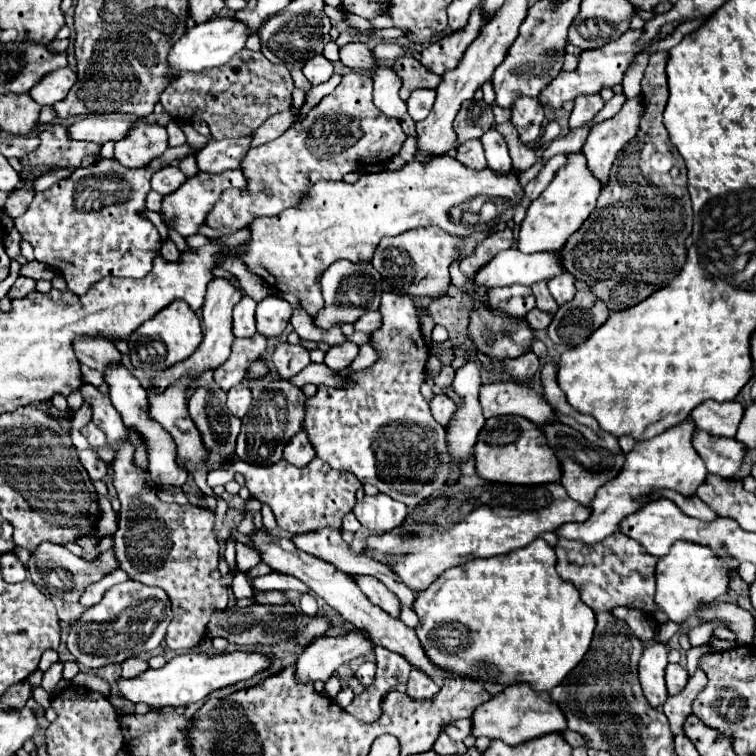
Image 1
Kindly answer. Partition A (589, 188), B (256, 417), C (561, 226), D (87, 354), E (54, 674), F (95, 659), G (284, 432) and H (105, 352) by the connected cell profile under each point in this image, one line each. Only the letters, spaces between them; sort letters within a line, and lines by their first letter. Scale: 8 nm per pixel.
A C
B G
D H
E
F

